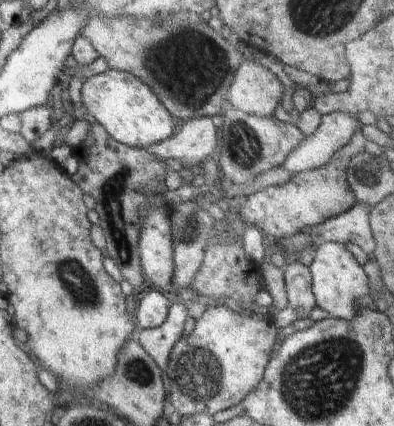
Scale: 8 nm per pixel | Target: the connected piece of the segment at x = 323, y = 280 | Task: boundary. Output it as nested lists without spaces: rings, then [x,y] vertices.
[[[320,242],[313,253],[310,271],[312,276],[312,291],[315,305],[325,309],[332,318],[341,320],[352,319],[352,316],[362,306],[361,302],[370,292],[369,279],[351,251],[338,242]]]

